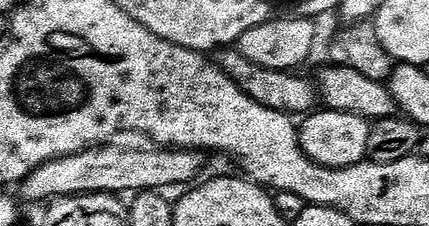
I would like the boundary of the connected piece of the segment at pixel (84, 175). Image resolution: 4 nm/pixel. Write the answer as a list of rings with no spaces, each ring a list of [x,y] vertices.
[[[101,146],[88,148],[73,156],[51,160],[34,170],[18,185],[19,199],[51,202],[58,196],[85,196],[91,192],[135,194],[153,190],[169,190],[175,184],[188,186],[204,168],[205,153],[190,148],[149,147],[149,152],[131,152],[128,148]]]

